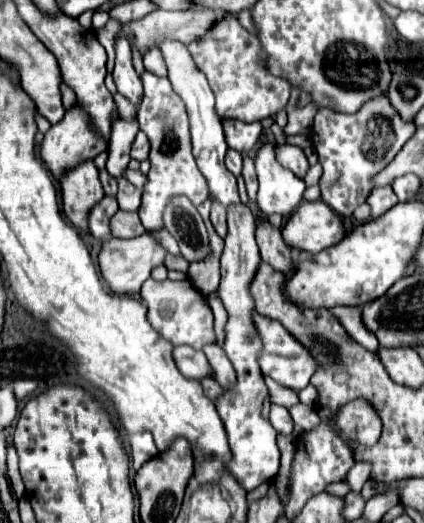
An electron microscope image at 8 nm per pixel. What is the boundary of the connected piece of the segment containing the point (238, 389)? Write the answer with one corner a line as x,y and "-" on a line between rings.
246,204
234,206
234,210
228,210
228,236
226,246
220,256
220,272
222,280
218,286
220,300
228,312
228,322
224,326
224,344
222,350
230,358
234,370
236,370
236,382
230,388
222,388
222,394
214,400
214,406
222,418
222,424
228,434
228,444
232,458
226,464
226,470
236,478
236,482
244,490
254,490
264,482
270,482
274,474
278,474
280,468
280,450
276,444
278,432
272,428
270,420
262,416
264,400
270,396
268,388
264,384
264,376
258,368
258,356
262,350
262,338
258,334
258,328
254,324
254,298
250,294
250,284
254,280
254,274
258,270
260,258
258,258
258,246
254,240
256,222

